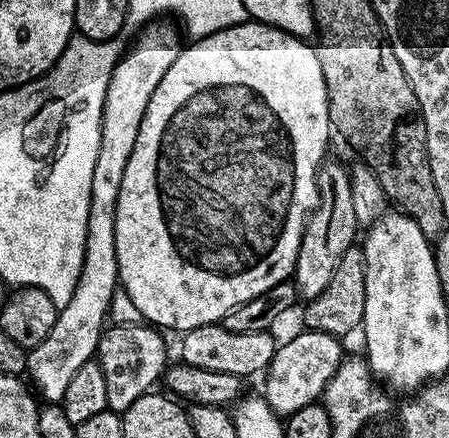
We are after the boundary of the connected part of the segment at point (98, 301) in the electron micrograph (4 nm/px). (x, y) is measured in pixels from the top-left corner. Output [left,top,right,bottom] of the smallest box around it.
[27,23,182,403]

